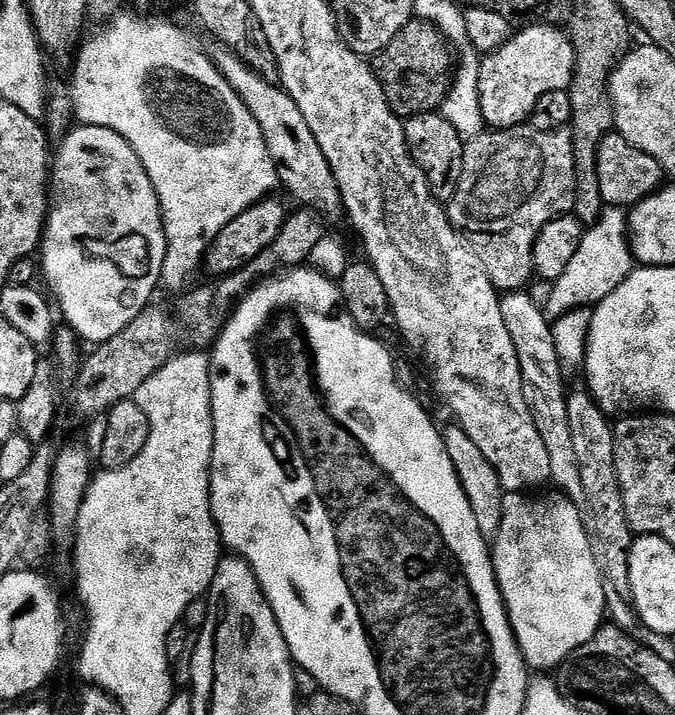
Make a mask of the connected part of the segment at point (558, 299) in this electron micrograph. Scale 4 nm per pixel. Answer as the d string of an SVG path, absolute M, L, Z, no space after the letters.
M605 207L593 226L582 235L578 250L562 269L561 276L552 283L552 290L543 303L542 313L547 321L555 322L582 307L600 304L621 285L634 267L627 237L627 213L620 208Z

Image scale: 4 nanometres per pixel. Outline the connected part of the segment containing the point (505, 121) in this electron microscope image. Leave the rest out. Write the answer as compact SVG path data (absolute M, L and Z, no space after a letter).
M569 37L562 40L511 40L508 38L496 52L485 55L480 60L476 77L476 94L480 99L478 105L479 119L484 119L493 130L513 130L521 124L527 125L528 116L538 103L542 94L551 92L567 92L571 84L572 72L575 68L575 50L564 52L564 46L569 43Z

